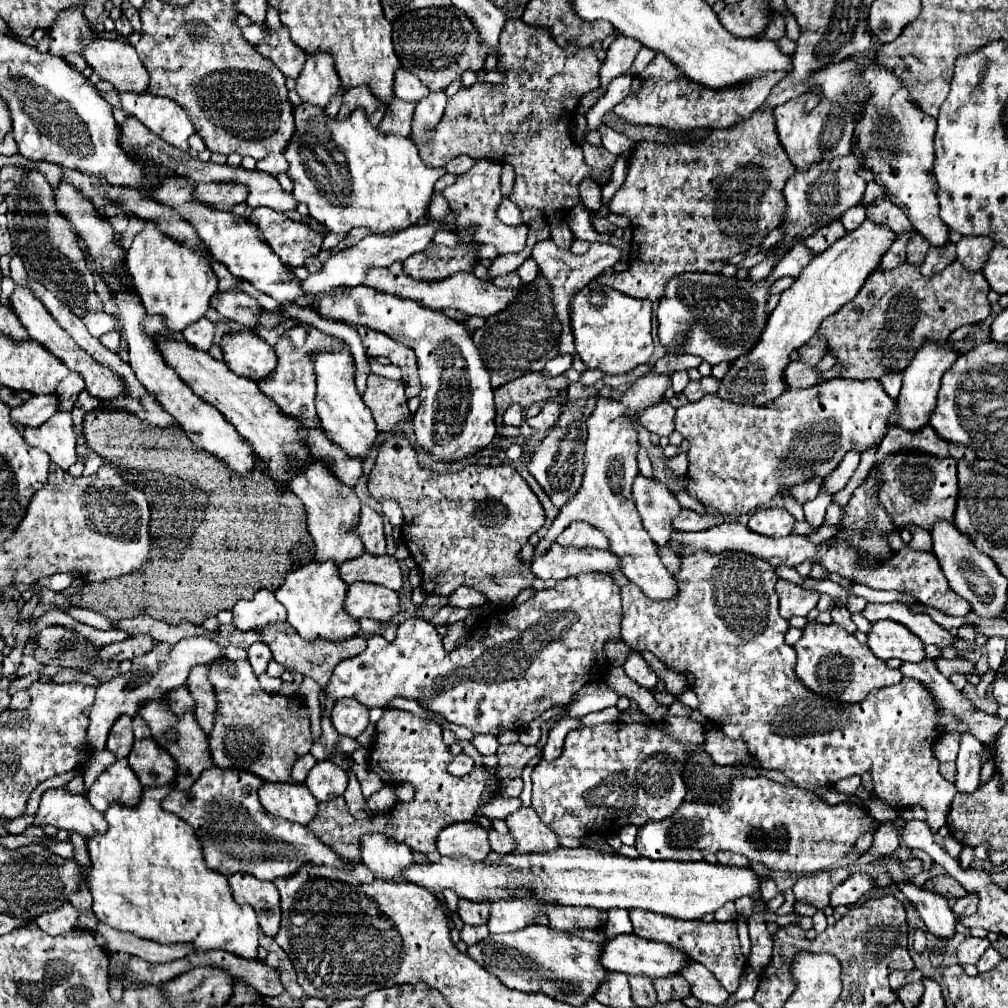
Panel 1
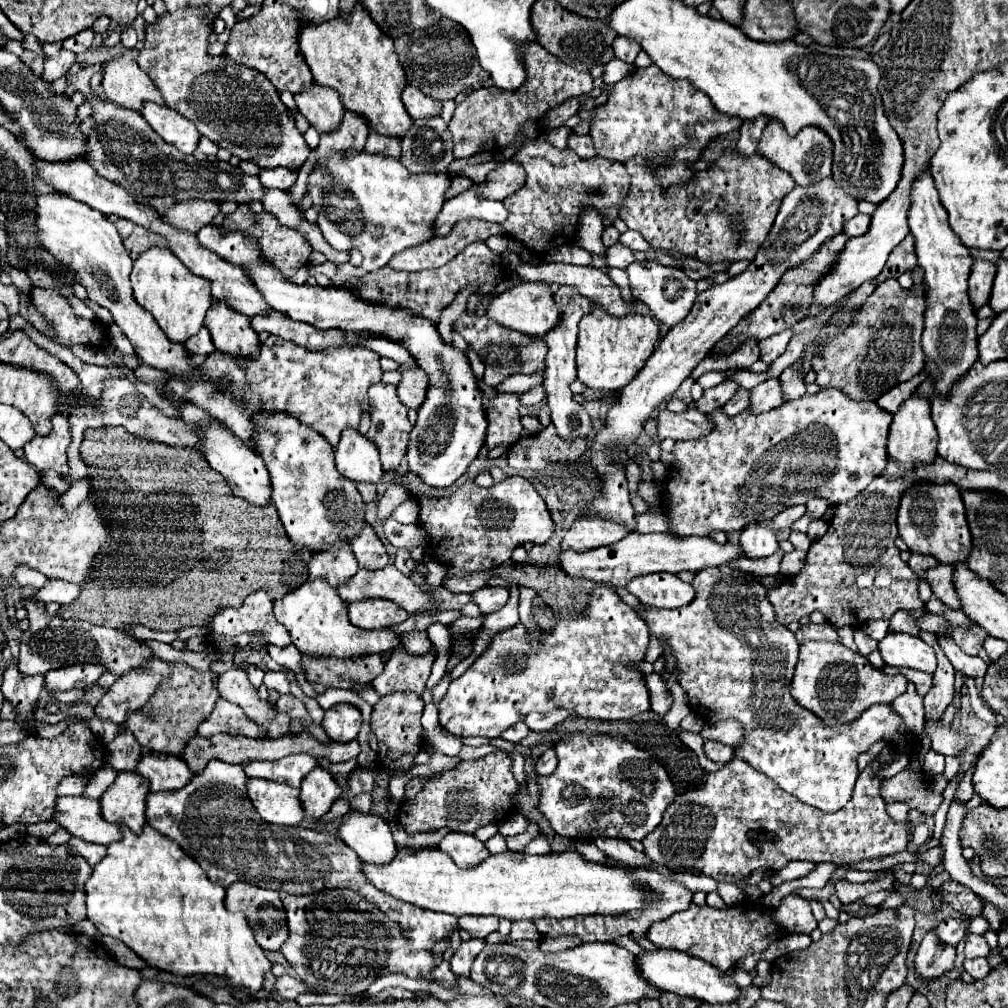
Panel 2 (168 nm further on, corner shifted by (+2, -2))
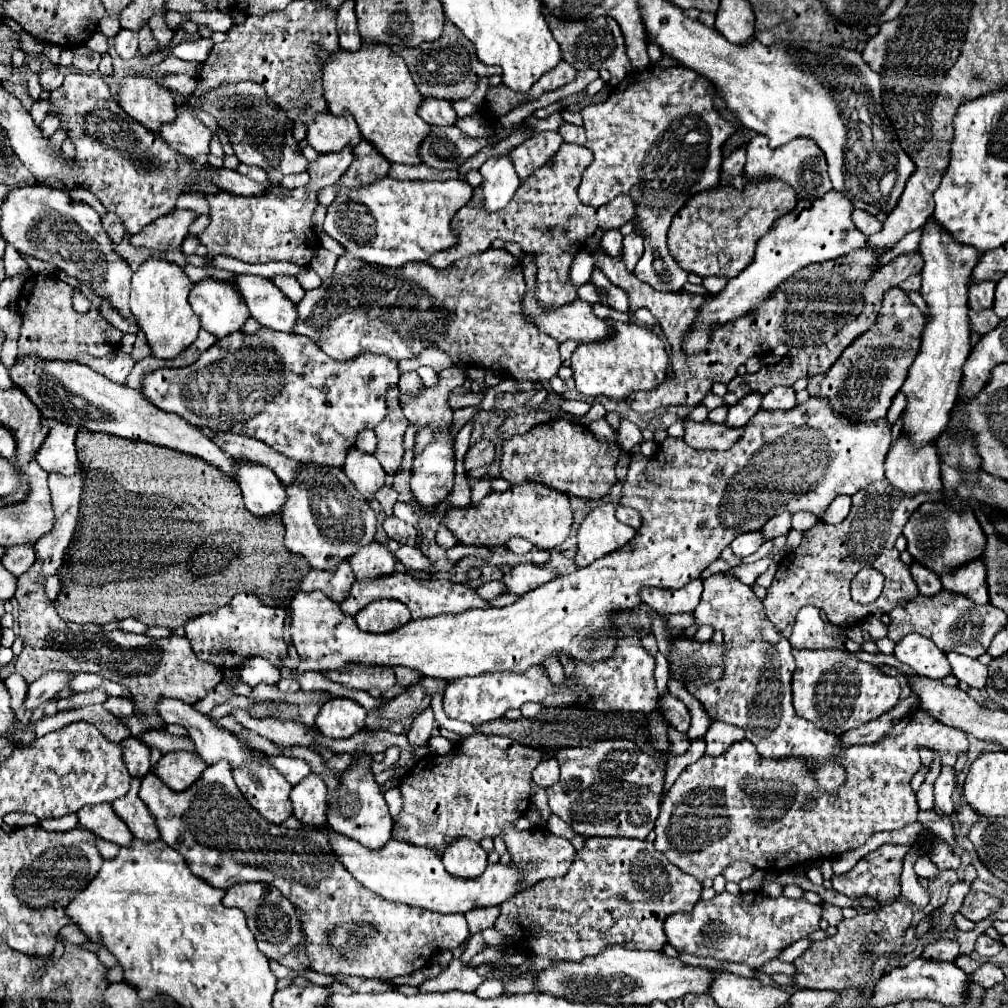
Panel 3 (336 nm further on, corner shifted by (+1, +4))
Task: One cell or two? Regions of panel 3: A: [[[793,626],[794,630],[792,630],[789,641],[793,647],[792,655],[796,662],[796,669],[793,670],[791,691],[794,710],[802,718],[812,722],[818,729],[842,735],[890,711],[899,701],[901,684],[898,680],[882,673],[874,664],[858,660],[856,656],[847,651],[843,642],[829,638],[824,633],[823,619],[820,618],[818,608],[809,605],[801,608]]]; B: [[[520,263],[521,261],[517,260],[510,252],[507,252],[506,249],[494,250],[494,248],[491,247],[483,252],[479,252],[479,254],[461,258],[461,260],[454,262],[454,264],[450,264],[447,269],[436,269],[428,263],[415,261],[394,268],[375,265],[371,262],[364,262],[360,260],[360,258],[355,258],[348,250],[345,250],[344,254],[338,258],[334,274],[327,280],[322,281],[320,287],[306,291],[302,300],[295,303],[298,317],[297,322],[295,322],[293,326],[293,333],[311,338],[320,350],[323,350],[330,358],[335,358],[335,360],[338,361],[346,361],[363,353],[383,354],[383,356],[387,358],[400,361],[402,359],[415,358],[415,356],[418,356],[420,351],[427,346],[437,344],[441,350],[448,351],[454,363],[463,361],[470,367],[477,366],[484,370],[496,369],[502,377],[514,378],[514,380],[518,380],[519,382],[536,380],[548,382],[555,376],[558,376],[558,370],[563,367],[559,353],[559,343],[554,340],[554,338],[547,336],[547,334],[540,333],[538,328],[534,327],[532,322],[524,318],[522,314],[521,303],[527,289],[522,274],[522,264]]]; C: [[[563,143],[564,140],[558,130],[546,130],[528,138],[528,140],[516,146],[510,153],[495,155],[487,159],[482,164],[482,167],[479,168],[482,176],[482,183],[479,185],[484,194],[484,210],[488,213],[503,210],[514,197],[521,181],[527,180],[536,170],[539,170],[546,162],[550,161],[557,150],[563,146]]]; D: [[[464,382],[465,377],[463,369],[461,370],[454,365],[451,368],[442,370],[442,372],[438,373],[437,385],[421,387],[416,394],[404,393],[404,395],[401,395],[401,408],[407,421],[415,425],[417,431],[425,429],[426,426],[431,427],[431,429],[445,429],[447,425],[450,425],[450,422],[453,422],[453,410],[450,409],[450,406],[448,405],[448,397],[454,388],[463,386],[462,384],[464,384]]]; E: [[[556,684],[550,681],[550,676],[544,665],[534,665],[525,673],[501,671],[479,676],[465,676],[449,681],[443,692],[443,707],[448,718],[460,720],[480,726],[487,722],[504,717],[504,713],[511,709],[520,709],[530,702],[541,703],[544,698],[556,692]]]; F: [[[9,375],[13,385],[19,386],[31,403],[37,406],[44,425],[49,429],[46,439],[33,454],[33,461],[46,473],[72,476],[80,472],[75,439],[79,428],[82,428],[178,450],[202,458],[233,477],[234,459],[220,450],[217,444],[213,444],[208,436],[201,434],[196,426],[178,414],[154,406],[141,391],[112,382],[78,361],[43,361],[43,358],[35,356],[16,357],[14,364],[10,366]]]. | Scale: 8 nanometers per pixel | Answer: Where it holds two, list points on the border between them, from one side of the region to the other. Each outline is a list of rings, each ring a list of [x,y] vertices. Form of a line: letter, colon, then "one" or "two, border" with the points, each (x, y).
A: two, border (793, 648), (837, 647), (846, 650)
B: one
C: two, border (509, 153), (509, 160), (520, 181)
D: one
E: one
F: two, border (44, 420), (46, 418), (57, 419), (63, 423), (74, 425), (78, 429)

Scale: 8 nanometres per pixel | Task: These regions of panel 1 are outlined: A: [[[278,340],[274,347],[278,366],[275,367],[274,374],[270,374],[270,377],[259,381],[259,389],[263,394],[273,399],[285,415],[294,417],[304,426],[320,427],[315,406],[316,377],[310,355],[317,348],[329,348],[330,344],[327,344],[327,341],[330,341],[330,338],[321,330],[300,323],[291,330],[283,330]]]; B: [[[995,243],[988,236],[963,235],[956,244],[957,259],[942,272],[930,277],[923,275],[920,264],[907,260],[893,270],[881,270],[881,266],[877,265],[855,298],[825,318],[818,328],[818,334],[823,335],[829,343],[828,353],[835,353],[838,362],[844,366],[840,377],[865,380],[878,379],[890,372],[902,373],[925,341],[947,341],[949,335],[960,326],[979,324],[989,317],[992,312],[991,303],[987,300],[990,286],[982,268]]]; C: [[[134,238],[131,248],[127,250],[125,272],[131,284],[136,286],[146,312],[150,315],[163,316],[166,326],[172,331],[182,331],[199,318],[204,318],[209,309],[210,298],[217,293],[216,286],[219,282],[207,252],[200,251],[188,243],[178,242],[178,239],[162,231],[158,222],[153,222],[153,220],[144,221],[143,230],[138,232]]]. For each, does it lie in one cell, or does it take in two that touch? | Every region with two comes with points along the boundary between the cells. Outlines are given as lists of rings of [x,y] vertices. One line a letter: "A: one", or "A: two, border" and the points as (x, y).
A: one
B: two, border (957, 259), (971, 271), (981, 270)
C: one

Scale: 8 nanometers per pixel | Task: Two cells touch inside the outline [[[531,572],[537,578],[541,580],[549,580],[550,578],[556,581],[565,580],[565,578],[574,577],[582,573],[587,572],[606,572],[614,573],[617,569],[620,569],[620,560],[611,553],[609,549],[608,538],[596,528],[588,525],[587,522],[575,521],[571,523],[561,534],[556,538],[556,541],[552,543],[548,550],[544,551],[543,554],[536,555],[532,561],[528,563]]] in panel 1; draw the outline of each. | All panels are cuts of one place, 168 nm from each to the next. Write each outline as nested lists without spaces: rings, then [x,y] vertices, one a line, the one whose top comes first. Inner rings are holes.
[[[575,521],[567,526],[556,538],[556,542],[561,546],[572,548],[609,549],[608,538],[605,534],[582,521]]]
[[[555,541],[543,554],[536,555],[528,566],[541,580],[562,581],[587,572],[614,573],[620,569],[620,560],[610,549],[572,548]]]

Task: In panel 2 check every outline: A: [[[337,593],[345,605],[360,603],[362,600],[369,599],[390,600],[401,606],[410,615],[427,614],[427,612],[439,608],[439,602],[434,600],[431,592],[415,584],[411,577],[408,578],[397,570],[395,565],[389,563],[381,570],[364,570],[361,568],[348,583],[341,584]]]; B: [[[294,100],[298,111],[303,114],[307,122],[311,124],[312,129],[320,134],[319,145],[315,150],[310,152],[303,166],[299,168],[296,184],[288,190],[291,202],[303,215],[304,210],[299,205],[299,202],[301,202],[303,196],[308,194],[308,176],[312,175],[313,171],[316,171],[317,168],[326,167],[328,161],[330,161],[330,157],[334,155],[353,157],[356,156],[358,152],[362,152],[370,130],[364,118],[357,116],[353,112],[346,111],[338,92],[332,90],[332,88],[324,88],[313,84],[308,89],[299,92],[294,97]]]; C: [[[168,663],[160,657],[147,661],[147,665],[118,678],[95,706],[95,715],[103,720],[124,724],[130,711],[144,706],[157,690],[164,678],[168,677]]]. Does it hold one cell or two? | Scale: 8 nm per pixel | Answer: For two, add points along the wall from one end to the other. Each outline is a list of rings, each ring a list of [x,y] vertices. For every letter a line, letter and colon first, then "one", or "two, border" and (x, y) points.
A: one
B: two, border (346, 111), (335, 130), (320, 135)
C: one

